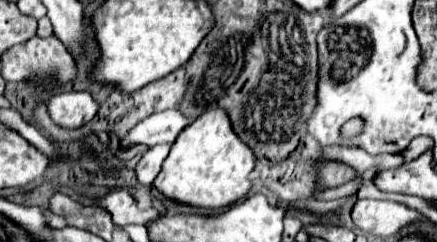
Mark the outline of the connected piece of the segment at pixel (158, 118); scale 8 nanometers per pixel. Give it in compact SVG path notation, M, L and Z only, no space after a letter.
M161 111L161 113L155 113L147 119L143 119L139 125L135 125L129 135L121 141L123 147L135 143L135 145L147 145L147 147L153 147L157 143L169 143L173 145L175 139L179 137L179 133L189 125L191 121L181 115L179 111Z

